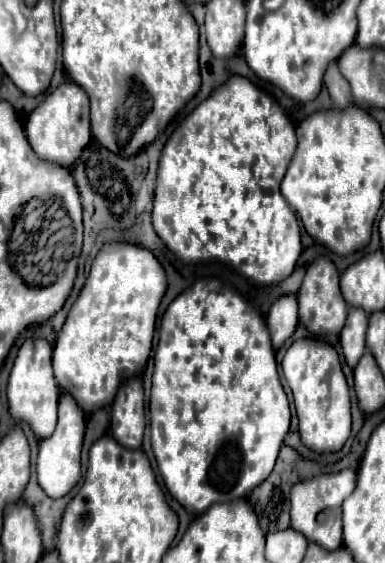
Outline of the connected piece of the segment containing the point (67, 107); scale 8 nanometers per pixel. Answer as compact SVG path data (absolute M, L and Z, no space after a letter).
M63 82L57 90L53 90L45 102L41 102L29 116L25 124L25 134L35 150L35 154L55 166L71 168L73 162L81 156L81 150L91 140L89 128L89 98L85 90L81 90L75 82Z

